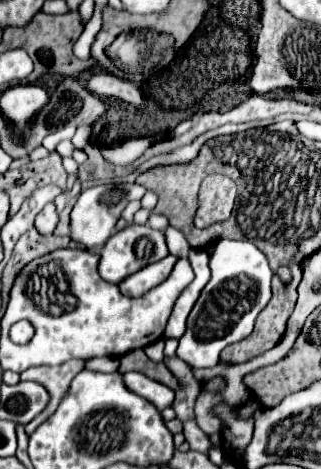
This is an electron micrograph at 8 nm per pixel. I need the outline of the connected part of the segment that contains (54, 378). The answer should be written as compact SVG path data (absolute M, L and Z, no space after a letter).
M71 359L71 361L65 361L61 365L55 365L55 367L49 367L49 365L41 365L41 367L31 367L27 371L21 373L21 379L23 381L39 381L41 385L45 385L45 389L49 391L51 395L51 401L47 405L47 409L43 413L39 413L27 427L27 435L31 435L41 423L45 423L59 407L61 399L67 395L69 391L69 383L73 381L73 377L83 369L85 361L81 359Z

